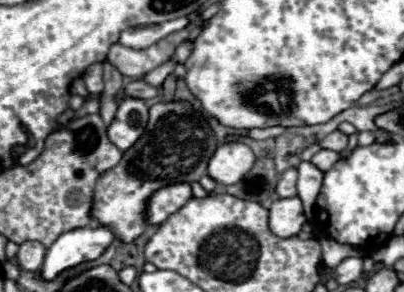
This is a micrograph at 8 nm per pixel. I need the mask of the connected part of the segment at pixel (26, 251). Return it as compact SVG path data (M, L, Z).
M23 242L17 252L17 264L21 270L37 272L45 258L45 246L41 242Z

